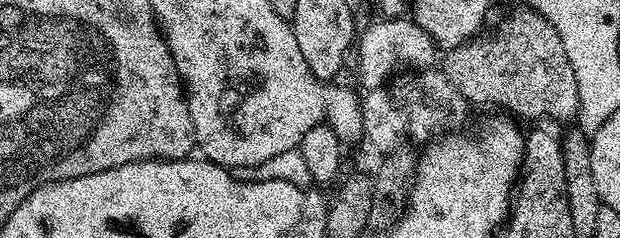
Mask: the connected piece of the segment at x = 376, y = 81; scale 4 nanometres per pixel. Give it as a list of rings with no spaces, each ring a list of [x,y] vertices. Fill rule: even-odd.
[[[383,17],[379,21],[372,23],[363,34],[361,31],[360,37],[356,42],[356,54],[358,50],[358,78],[362,81],[361,89],[363,91],[375,90],[376,88],[387,85],[399,72],[428,70],[435,65],[435,44],[428,36],[428,32],[424,32],[424,28],[416,25],[413,17]]]

